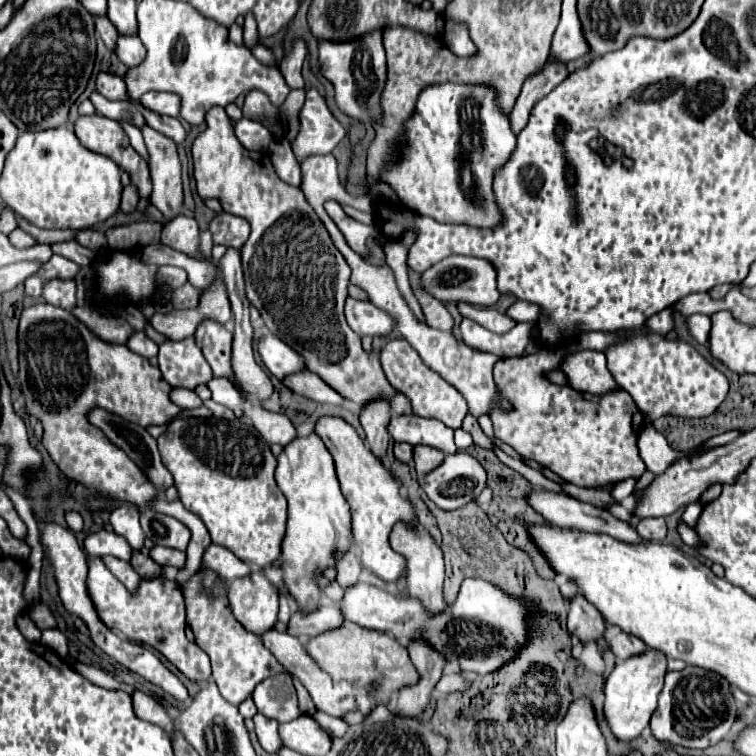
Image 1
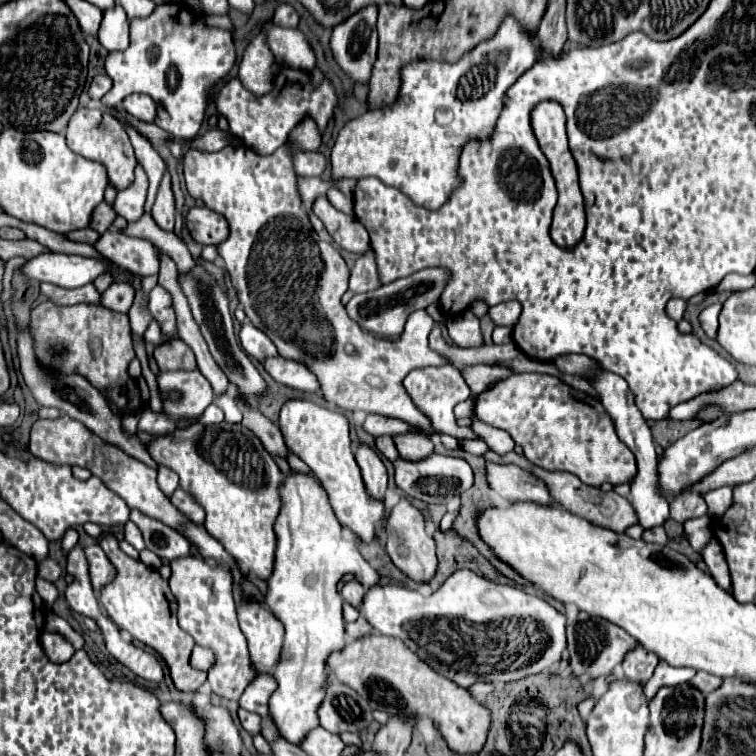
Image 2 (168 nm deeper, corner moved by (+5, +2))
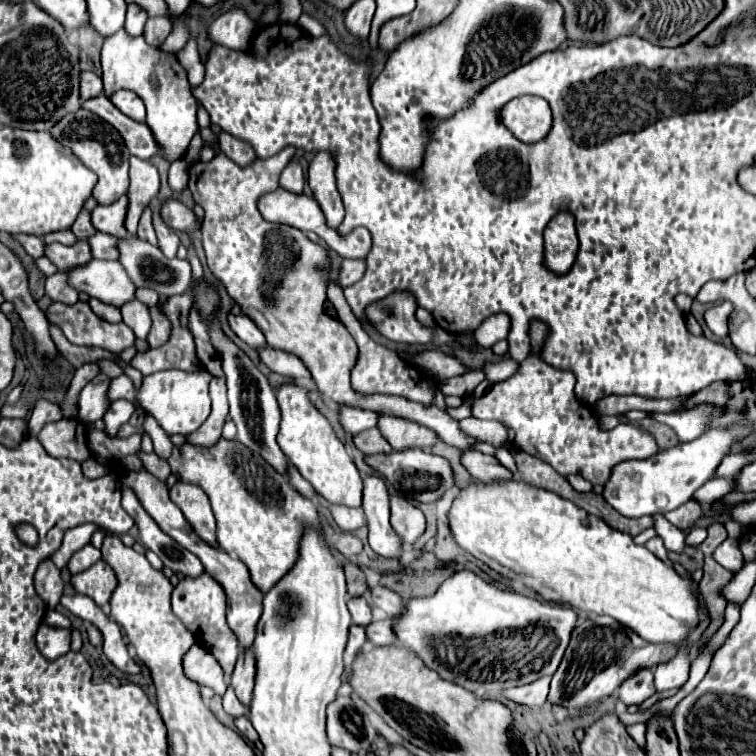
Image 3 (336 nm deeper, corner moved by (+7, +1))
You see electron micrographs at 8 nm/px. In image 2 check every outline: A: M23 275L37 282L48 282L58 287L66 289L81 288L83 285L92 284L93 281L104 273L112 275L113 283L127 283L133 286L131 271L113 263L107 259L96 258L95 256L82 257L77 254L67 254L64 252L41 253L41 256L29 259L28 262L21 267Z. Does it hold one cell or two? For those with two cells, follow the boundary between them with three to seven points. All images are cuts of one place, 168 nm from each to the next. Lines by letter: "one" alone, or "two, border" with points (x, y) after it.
A: one

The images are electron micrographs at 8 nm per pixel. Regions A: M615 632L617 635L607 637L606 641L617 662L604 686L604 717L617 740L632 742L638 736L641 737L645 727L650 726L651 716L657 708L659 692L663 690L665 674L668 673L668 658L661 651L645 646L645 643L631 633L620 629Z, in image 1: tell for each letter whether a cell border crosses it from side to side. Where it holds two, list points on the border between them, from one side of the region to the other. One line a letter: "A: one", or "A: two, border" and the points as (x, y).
A: two, border (646, 646), (642, 651), (617, 661)

